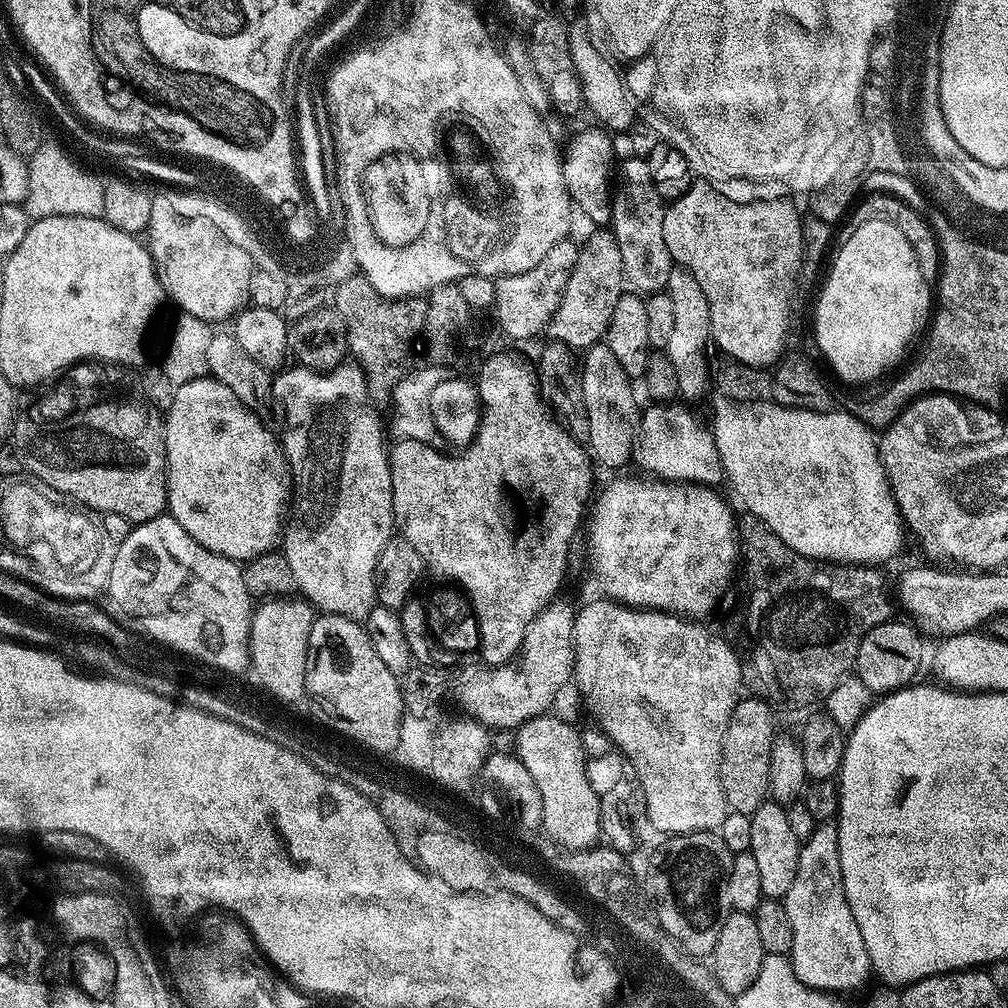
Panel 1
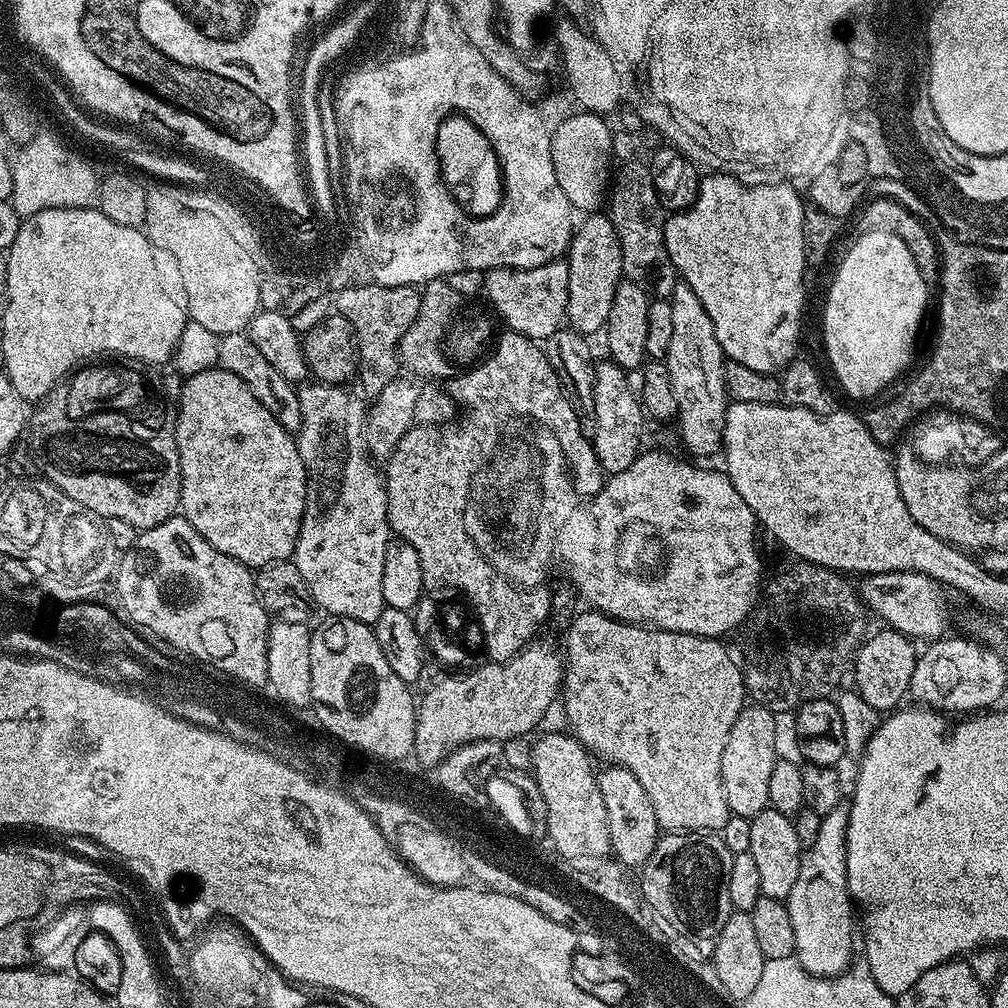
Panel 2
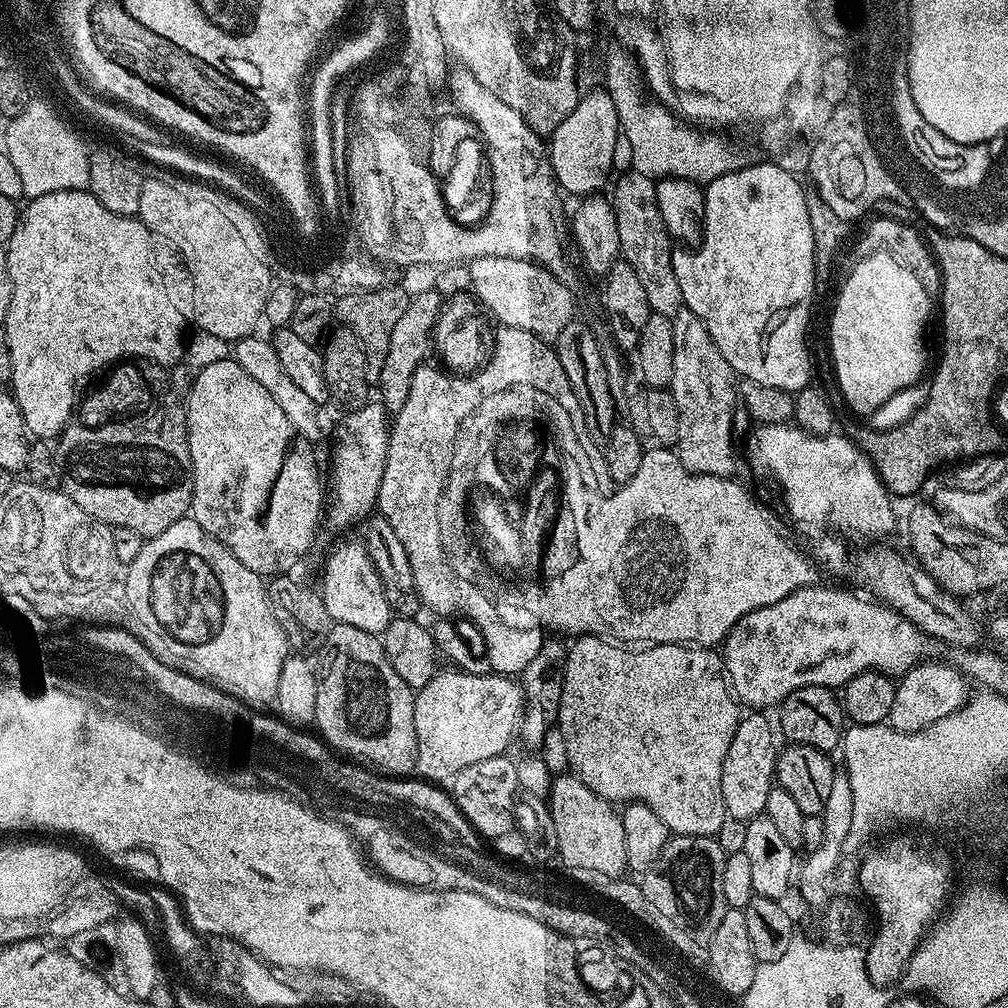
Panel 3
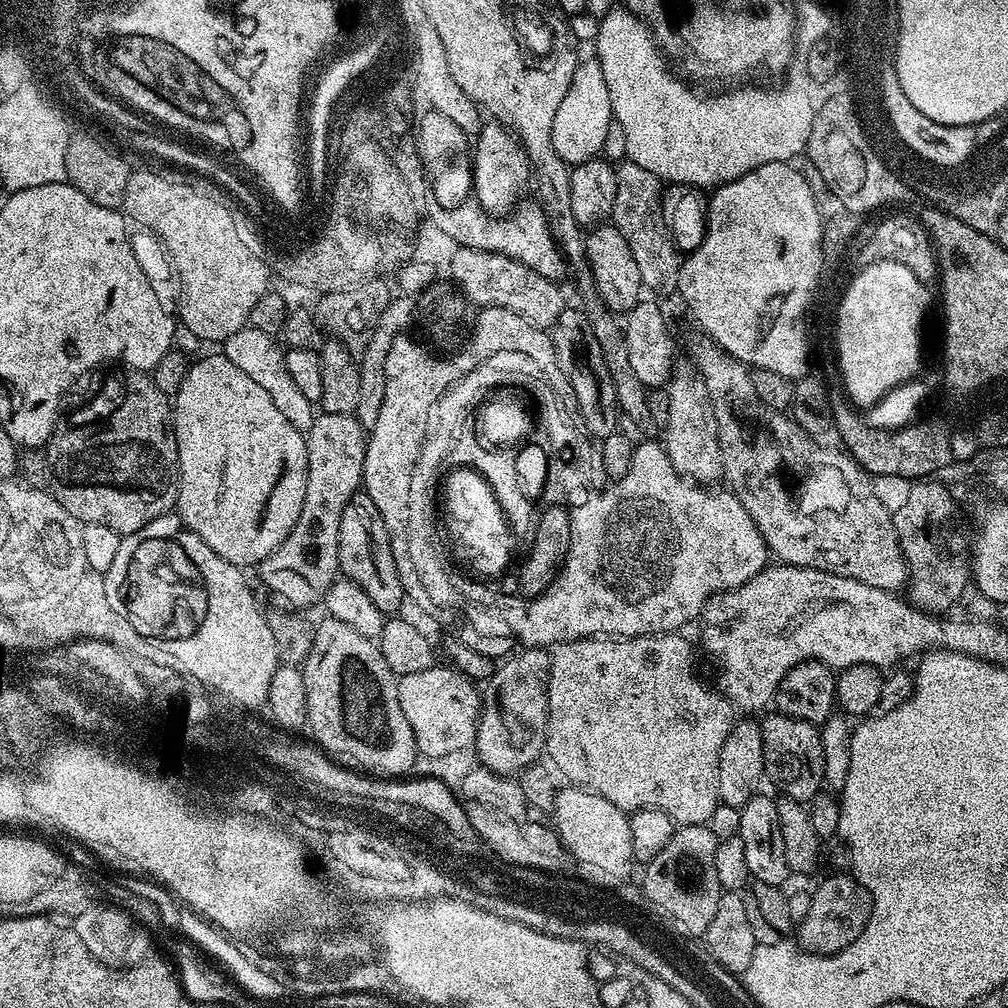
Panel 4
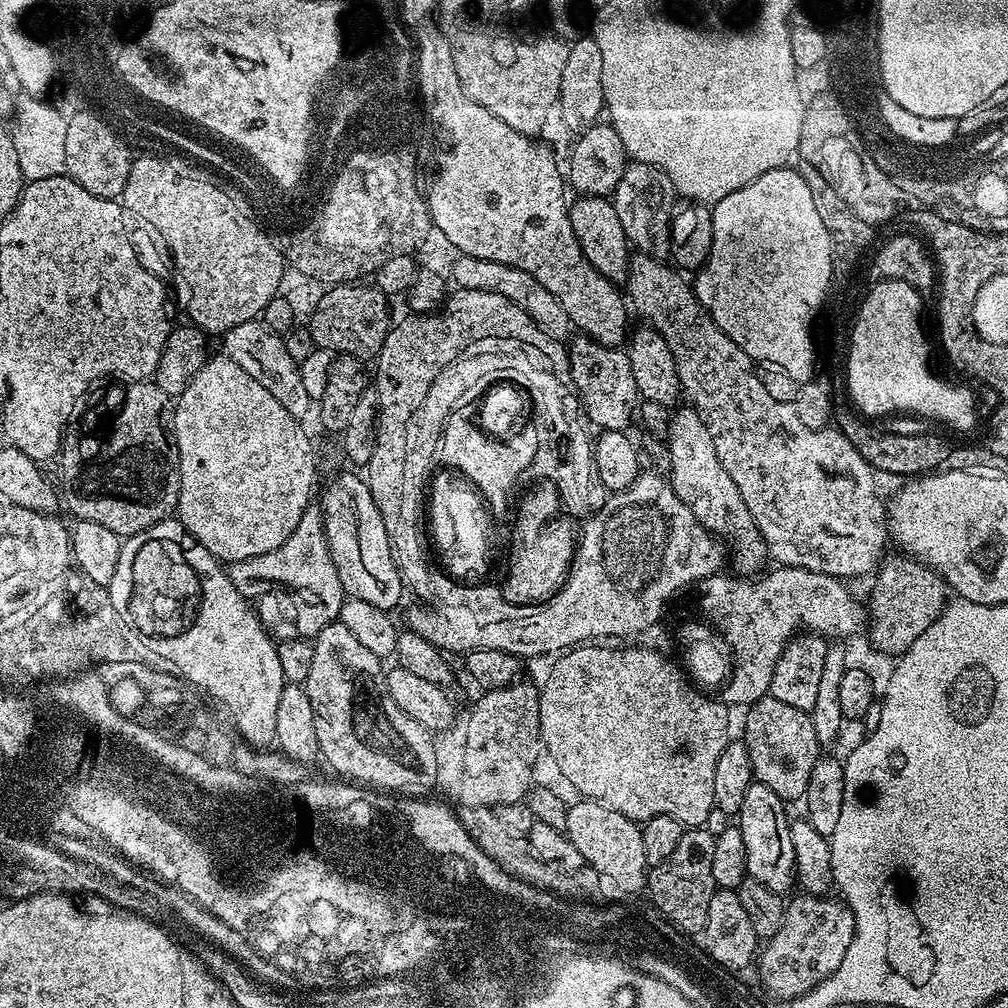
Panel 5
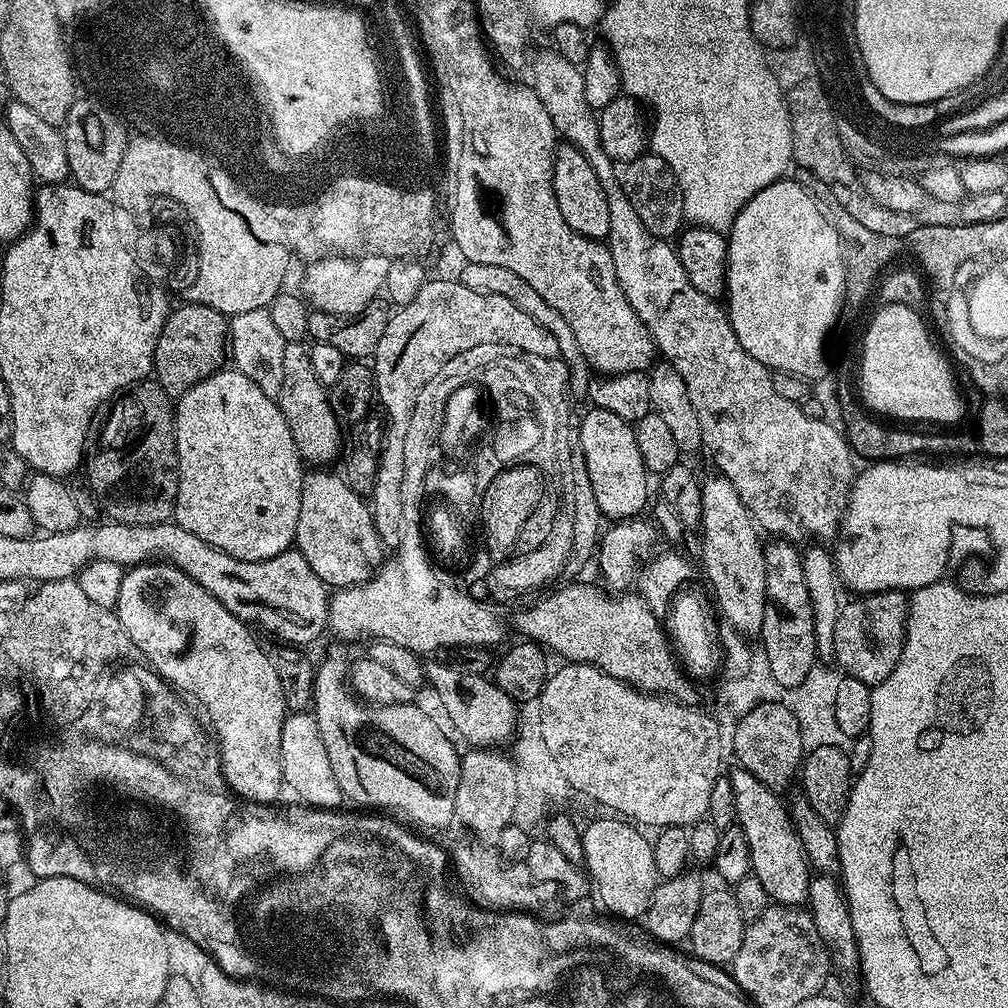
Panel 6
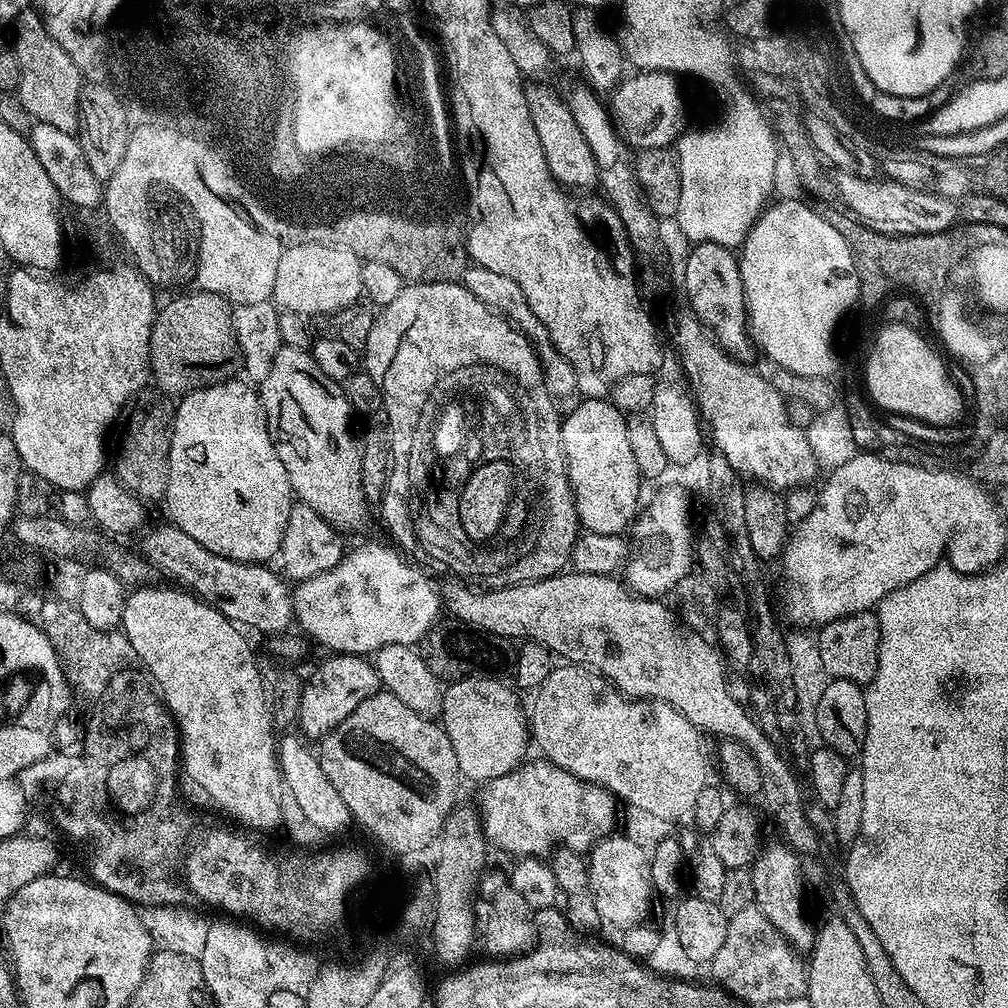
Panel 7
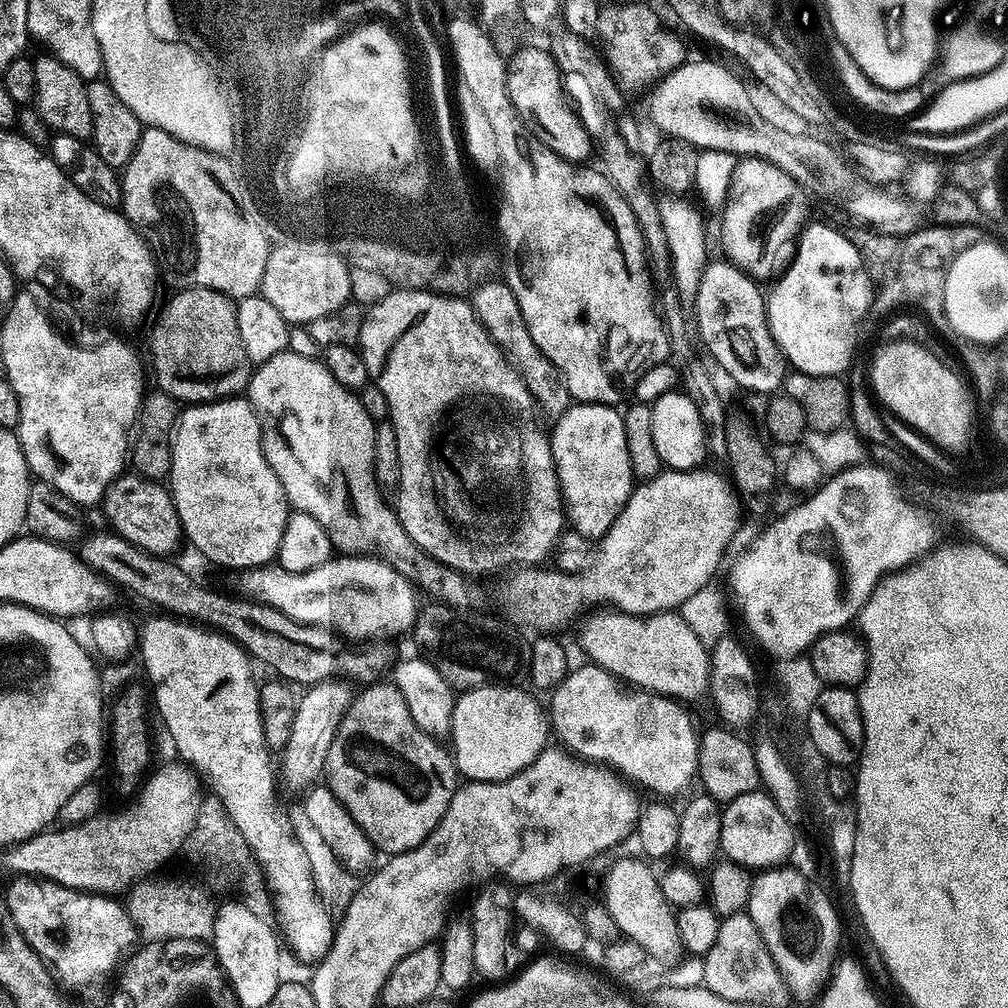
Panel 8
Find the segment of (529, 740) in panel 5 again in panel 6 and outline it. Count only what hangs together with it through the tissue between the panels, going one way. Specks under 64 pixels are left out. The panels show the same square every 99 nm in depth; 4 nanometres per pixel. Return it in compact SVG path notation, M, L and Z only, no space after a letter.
M475 748L469 749L468 753L465 751L460 761L460 770L459 770L459 780L458 780L458 789L454 798L454 814L453 821L459 826L459 824L464 827L461 829L467 830L472 836L478 838L490 838L490 800L492 800L492 808L498 808L498 830L502 834L505 833L505 830L510 826L508 823L508 816L510 816L510 812L512 812L512 802L514 802L514 794L512 794L512 776L510 776L510 768L508 768L508 762L511 757L501 749L491 748L491 749L482 749Z

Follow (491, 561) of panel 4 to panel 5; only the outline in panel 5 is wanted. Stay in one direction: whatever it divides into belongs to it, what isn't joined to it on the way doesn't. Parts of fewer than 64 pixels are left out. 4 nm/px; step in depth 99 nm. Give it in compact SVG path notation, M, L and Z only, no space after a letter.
M441 470L431 477L427 499L428 533L437 561L448 576L463 583L477 583L489 573L492 516L482 496L464 476Z

